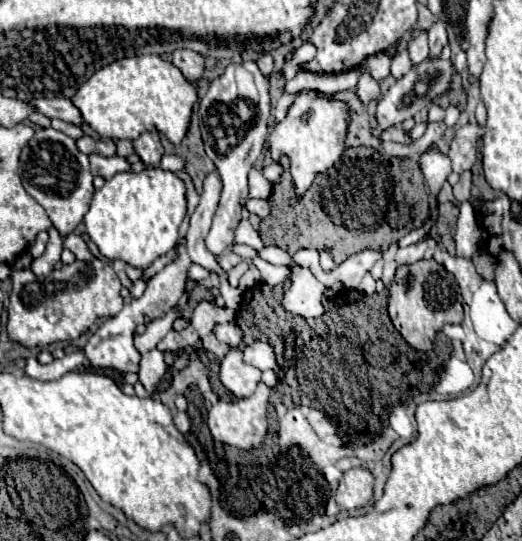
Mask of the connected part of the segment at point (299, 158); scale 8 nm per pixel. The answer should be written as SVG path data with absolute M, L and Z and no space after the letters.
M302 89L296 95L292 107L288 109L286 119L280 121L268 135L268 149L272 153L272 159L278 161L282 155L288 155L290 159L290 173L292 183L296 187L296 197L306 193L316 175L324 173L326 169L338 163L346 147L344 145L346 133L348 133L348 105L344 101L318 97L316 91L308 89Z

